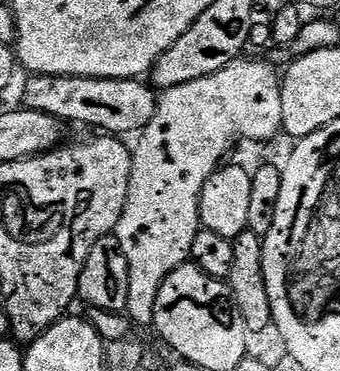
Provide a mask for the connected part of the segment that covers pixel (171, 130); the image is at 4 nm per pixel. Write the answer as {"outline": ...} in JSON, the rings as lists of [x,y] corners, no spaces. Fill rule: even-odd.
{"outline":[[[242,56],[203,80],[191,80],[191,84],[175,84],[175,88],[160,91],[155,116],[151,116],[145,129],[136,135],[137,147],[134,145],[131,150],[133,163],[127,204],[123,208],[123,216],[119,216],[115,231],[119,248],[123,248],[123,256],[127,256],[129,273],[124,313],[134,327],[152,327],[155,296],[159,296],[163,280],[167,280],[167,276],[171,276],[175,268],[190,261],[191,244],[195,244],[195,236],[203,228],[199,216],[199,196],[210,174],[214,174],[223,162],[221,157],[225,154],[225,122],[237,138],[258,138],[265,142],[282,133],[281,78],[272,70],[274,67],[266,62]]]}

